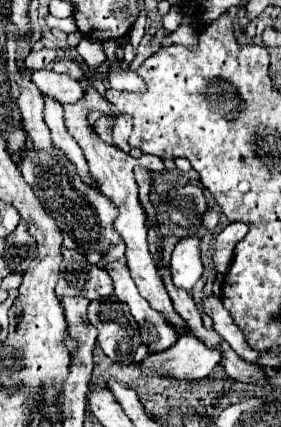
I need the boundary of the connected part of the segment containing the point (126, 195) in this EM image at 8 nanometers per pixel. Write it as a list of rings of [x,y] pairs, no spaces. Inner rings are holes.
[[[89,91],[89,97],[83,97],[81,101],[73,103],[73,105],[63,105],[63,117],[65,117],[65,127],[69,129],[69,133],[73,135],[73,139],[81,145],[83,155],[89,163],[89,171],[93,173],[93,179],[97,181],[99,189],[103,195],[107,195],[119,209],[119,217],[115,221],[115,231],[123,237],[125,245],[127,245],[127,265],[131,271],[131,277],[139,289],[139,293],[149,301],[149,305],[153,309],[157,309],[165,321],[169,321],[169,325],[173,325],[177,329],[179,335],[187,335],[187,325],[185,321],[181,321],[181,317],[177,317],[177,311],[173,309],[173,303],[169,301],[169,295],[161,283],[161,277],[157,273],[157,267],[153,263],[153,257],[149,253],[147,247],[147,229],[145,229],[145,211],[139,203],[139,191],[137,191],[137,183],[133,177],[133,167],[137,165],[137,161],[127,155],[125,151],[121,151],[115,145],[109,145],[105,141],[101,141],[101,137],[93,131],[93,125],[89,125],[87,115],[95,109],[101,107],[109,107],[109,103],[97,93],[97,91]]]

